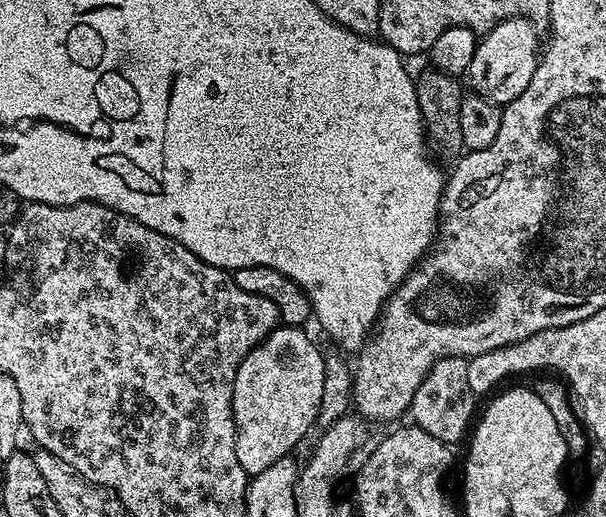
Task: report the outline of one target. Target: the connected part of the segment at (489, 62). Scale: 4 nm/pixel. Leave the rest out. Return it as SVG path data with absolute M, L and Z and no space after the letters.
M503 18L496 28L478 38L478 47L472 56L468 71L469 89L497 106L506 106L532 81L532 72L536 72L540 61L540 42L534 32L535 25L526 18Z

